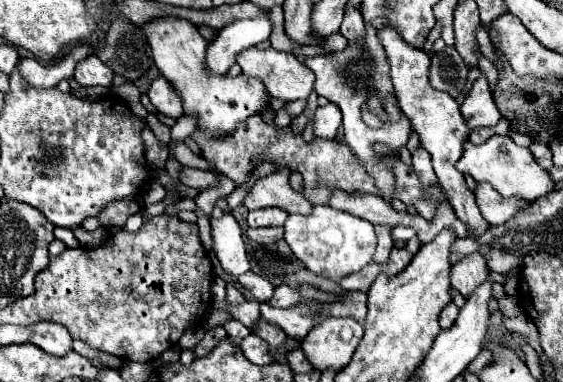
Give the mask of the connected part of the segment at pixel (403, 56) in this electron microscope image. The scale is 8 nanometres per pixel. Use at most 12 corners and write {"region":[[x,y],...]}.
{"region":[[390,21],[374,29],[398,105],[430,153],[440,189],[472,237],[488,229],[456,169],[460,105],[432,89],[430,55]]}

